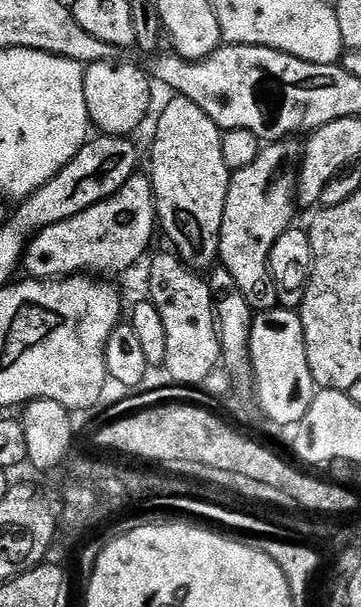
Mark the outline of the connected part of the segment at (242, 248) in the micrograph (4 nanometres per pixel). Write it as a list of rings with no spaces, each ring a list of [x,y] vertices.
[[[277,142],[266,143],[251,166],[238,168],[230,175],[227,206],[223,210],[219,264],[231,270],[231,278],[241,280],[239,290],[243,290],[254,313],[271,310],[269,300],[277,300],[275,288],[265,288],[265,271],[269,269],[271,250],[287,227],[281,212],[298,211],[299,208],[299,168],[296,163],[285,160],[281,147]]]

